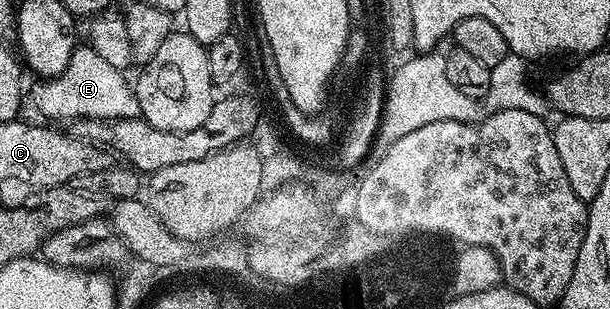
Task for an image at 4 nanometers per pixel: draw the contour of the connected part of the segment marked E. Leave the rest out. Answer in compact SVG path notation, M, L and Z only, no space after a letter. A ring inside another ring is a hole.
M78 44L64 72L37 83L39 86L34 90L34 106L46 120L100 118L107 122L117 118L136 118L139 117L138 96L131 79L129 82L126 76L123 71L112 68L112 64L104 64L104 59L89 44Z

